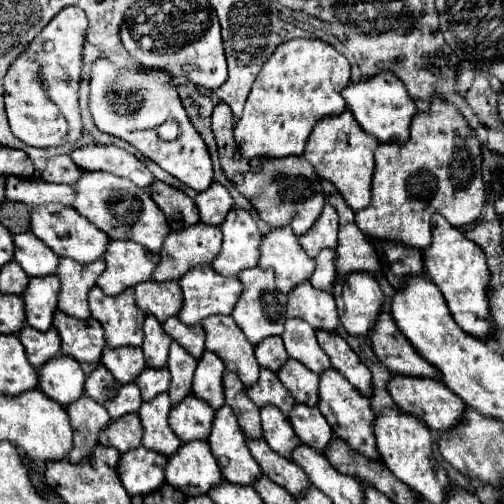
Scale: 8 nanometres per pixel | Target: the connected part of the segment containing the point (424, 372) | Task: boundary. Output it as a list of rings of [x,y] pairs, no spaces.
[[[382,311],[378,315],[370,333],[370,341],[378,361],[384,363],[392,373],[438,379],[438,371],[434,371],[434,367],[430,367],[430,363],[426,363],[414,351],[414,347],[410,347],[408,339],[398,331],[388,313]]]

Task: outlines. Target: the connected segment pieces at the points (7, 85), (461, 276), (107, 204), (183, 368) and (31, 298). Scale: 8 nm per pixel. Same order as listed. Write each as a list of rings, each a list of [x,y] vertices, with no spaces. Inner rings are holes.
[[[64,7],[18,55],[4,77],[4,103],[12,133],[30,147],[76,143],[82,137],[78,81],[86,15],[80,7]]]
[[[432,215],[432,243],[422,251],[426,275],[440,287],[454,321],[470,335],[488,339],[492,335],[492,319],[488,311],[488,267],[484,251],[452,227],[442,215]]]
[[[84,171],[80,181],[74,185],[74,209],[90,219],[98,229],[102,229],[110,239],[122,239],[122,241],[136,241],[144,245],[146,249],[160,253],[160,247],[170,233],[170,227],[158,211],[158,205],[150,199],[148,191],[136,187],[130,179],[122,179],[116,175],[108,175],[104,171]]]
[[[174,341],[170,347],[168,369],[172,373],[168,395],[172,399],[172,405],[178,405],[186,395],[192,393],[192,375],[196,369],[196,359]]]
[[[44,275],[44,277],[30,277],[26,291],[22,293],[24,309],[26,309],[26,323],[36,327],[38,331],[46,331],[52,327],[52,315],[56,311],[58,301],[58,277]]]

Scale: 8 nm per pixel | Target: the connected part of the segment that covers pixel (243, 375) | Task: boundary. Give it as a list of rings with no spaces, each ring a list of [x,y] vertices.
[[[210,315],[202,321],[206,331],[206,349],[216,353],[226,369],[234,371],[246,387],[258,381],[260,365],[254,357],[254,345],[230,315]]]

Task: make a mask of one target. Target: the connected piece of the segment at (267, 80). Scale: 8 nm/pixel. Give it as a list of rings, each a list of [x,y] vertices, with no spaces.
[[[290,39],[276,47],[258,73],[246,99],[244,113],[234,127],[238,157],[288,157],[302,155],[316,121],[340,115],[346,101],[340,91],[350,83],[350,63],[330,43],[320,39]]]

